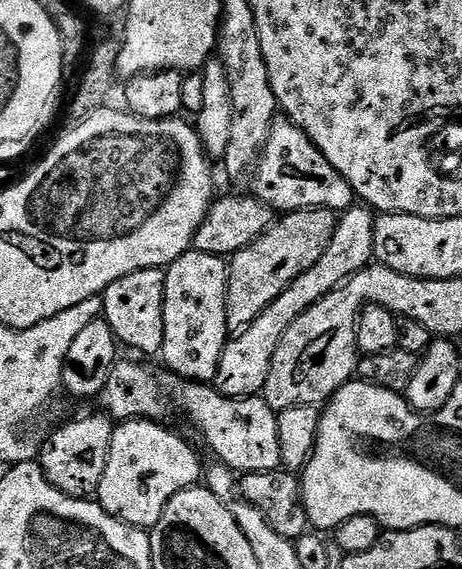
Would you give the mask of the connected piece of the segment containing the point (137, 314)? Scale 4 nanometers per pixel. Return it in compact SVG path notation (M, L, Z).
M153 267L152 269L140 269L136 273L128 273L128 277L120 277L108 285L108 289L102 292L102 315L112 333L123 348L131 347L142 355L157 356L164 345L164 293L166 292L165 270Z

